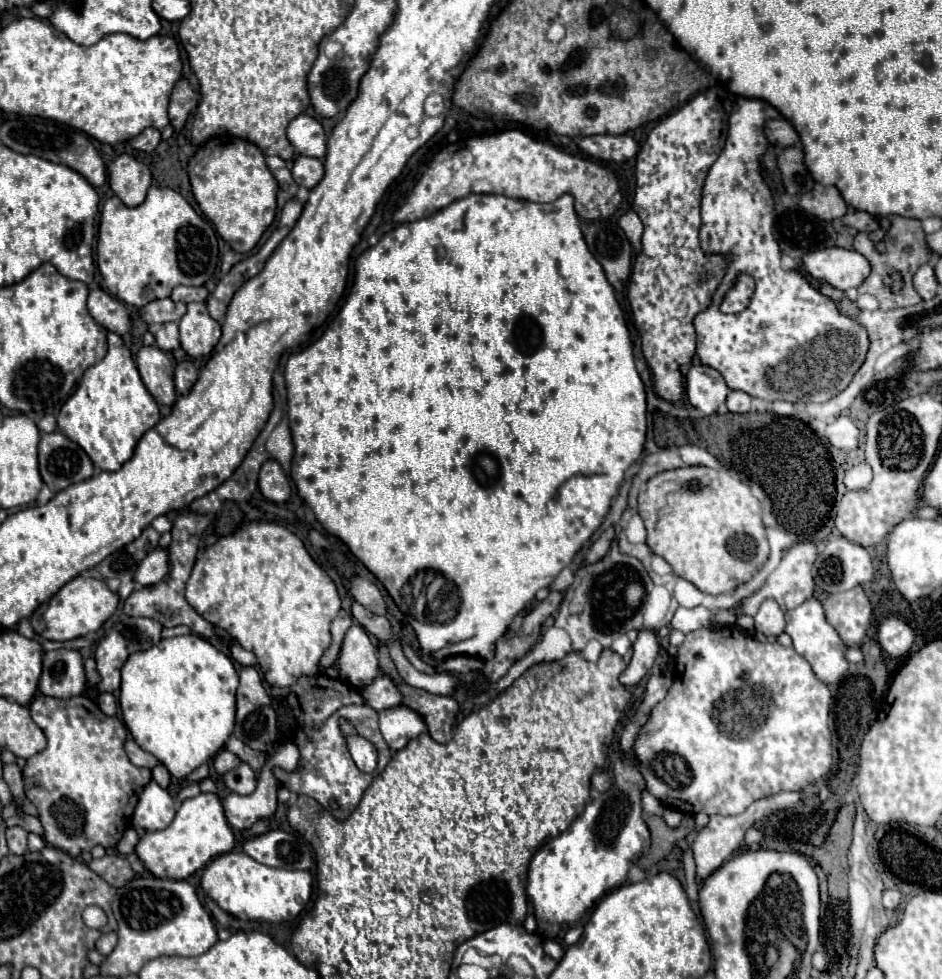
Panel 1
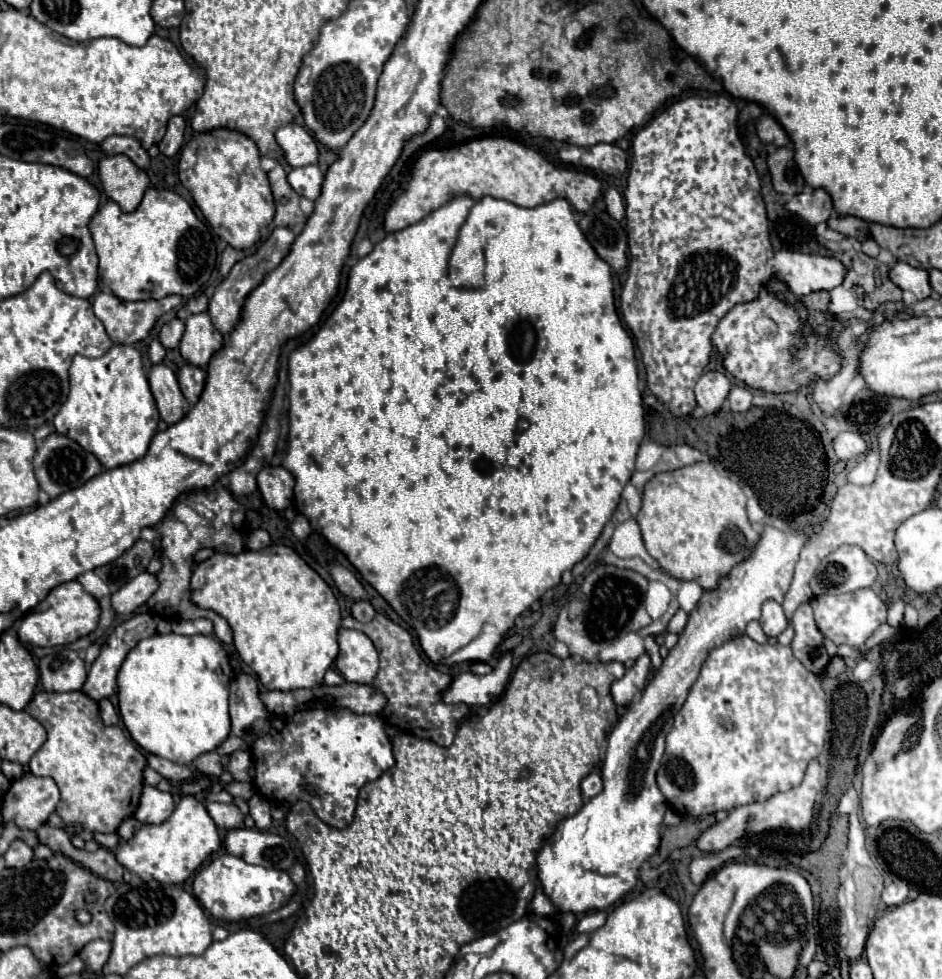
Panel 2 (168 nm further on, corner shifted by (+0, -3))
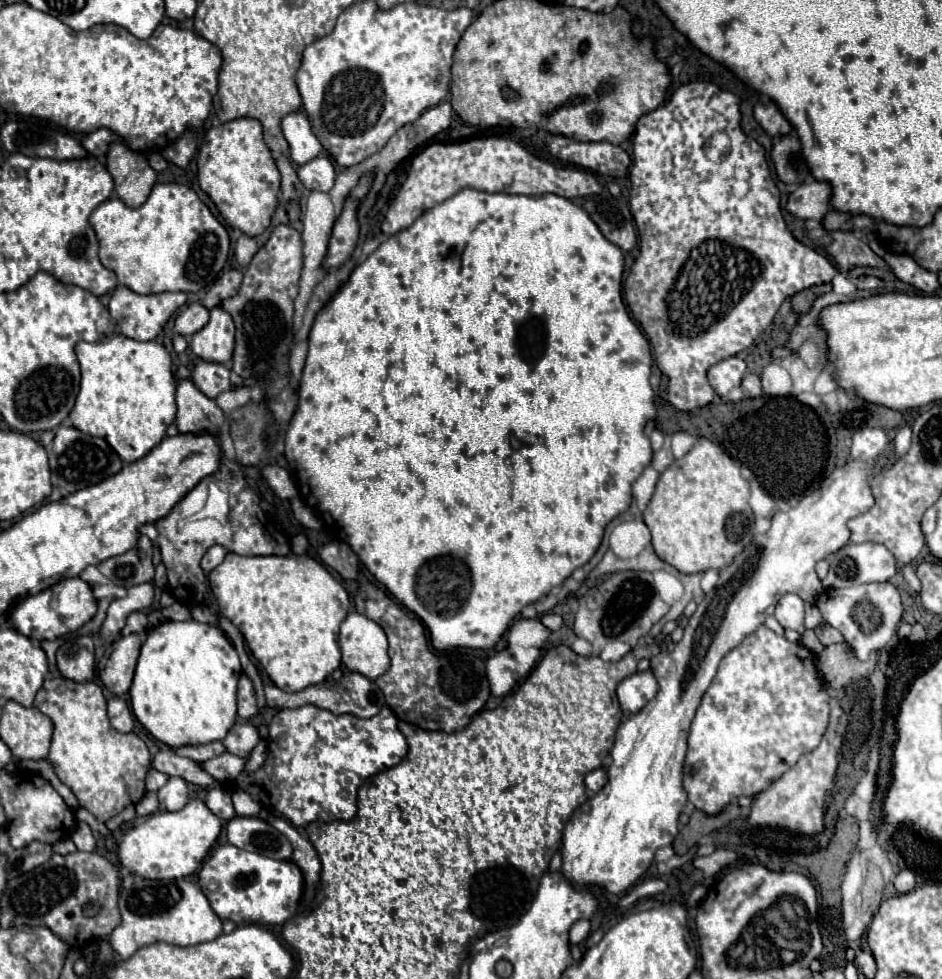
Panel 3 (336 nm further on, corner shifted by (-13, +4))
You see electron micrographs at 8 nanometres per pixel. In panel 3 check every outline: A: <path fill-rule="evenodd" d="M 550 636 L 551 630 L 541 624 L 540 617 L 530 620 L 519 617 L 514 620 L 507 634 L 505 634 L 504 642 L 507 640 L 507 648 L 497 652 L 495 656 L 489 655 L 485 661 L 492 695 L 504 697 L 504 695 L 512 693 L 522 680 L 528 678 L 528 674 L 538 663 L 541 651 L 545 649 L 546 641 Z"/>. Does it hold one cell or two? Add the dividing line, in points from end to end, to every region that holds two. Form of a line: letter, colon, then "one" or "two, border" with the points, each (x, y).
A: one

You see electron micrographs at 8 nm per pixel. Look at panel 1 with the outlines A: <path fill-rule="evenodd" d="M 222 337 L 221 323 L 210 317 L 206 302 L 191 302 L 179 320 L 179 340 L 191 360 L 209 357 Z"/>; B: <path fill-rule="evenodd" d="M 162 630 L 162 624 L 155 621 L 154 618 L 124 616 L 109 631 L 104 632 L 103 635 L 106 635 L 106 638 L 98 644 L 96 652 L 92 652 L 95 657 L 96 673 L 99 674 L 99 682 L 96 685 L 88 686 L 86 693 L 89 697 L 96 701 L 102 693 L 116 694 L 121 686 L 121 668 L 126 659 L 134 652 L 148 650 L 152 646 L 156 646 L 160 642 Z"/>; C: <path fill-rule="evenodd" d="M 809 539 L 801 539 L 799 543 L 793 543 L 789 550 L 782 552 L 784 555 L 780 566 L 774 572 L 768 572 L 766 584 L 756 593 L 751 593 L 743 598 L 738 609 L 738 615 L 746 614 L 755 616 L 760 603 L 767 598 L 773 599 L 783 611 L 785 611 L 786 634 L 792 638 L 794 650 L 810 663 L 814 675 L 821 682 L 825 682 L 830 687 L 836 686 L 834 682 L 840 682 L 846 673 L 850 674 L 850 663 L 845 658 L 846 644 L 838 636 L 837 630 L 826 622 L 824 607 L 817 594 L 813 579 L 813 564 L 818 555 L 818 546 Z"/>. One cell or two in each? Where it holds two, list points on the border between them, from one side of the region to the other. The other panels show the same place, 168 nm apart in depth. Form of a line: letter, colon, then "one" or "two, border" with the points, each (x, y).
A: one
B: one
C: two, border (816, 594), (800, 603), (785, 611)

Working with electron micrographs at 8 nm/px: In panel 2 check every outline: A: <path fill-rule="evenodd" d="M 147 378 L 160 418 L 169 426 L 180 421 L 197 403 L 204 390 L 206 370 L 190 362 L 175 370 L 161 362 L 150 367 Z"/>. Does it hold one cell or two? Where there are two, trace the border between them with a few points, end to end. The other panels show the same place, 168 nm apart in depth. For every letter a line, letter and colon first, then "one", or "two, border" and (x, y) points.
A: two, border (176, 370), (176, 379), (181, 393), (191, 404)

